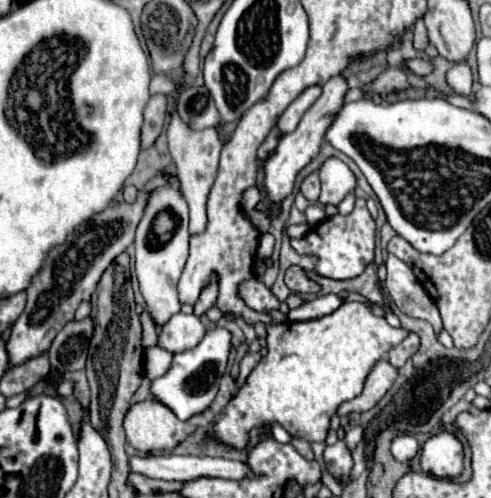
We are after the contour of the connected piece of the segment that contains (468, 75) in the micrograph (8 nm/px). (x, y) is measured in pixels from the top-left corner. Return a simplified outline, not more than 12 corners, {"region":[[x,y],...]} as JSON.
{"region":[[467,62],[447,70],[447,84],[455,94],[469,96],[473,72]]}

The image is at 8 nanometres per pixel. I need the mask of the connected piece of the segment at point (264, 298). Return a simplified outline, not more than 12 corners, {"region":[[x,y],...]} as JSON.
{"region":[[257,276],[239,296],[257,312],[275,310],[271,290]]}

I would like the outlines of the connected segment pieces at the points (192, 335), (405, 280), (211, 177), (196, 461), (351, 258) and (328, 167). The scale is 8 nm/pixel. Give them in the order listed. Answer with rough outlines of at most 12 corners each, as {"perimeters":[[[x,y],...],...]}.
{"perimeters":[[[175,314],[159,334],[169,352],[195,348],[207,328],[195,314]],[[387,256],[385,288],[395,306],[429,320],[439,336],[439,310],[413,270]],[[175,112],[167,130],[189,234],[207,224],[217,130],[195,132]],[[129,456],[147,478],[239,480],[247,464],[211,456]],[[363,198],[351,214],[323,220],[291,240],[315,254],[333,280],[373,262],[375,222]],[[329,158],[319,202],[339,204],[357,180],[349,166]]]}

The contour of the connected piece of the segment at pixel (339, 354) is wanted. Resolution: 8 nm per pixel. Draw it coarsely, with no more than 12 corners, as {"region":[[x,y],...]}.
{"region":[[369,302],[267,326],[267,356],[211,434],[279,422],[325,442],[405,340]]}

